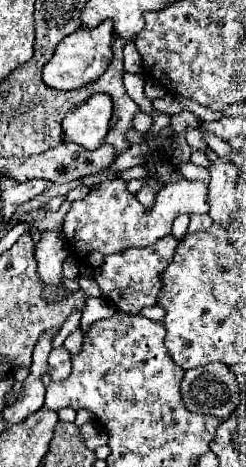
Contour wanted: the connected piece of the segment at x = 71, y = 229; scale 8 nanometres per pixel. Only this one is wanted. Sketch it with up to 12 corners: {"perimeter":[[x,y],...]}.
{"perimeter":[[123,178],[71,202],[63,234],[80,262],[145,248],[177,214],[209,210],[207,184],[171,182],[143,208]]}

